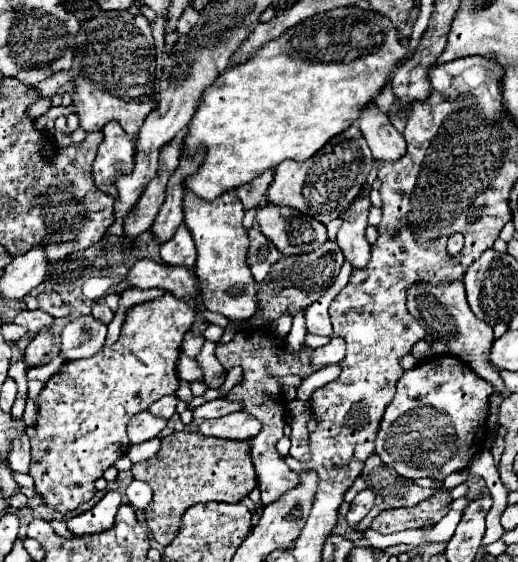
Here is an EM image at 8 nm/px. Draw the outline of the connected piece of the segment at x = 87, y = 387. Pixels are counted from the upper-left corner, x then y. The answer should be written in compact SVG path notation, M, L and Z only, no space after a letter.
M169 291L163 297L139 303L125 313L121 335L111 347L103 347L99 355L93 355L91 359L65 363L45 383L41 395L37 397L39 417L35 423L37 435L31 439L29 475L35 479L35 489L37 493L41 493L47 505L65 515L77 505L89 501L95 495L95 479L99 479L103 471L129 449L129 439L125 433L129 419L139 411L145 411L153 401L161 399L163 395L173 395L177 391L179 379L175 375L175 359L181 351L183 335L187 329L191 329L195 317L197 315L191 305Z

